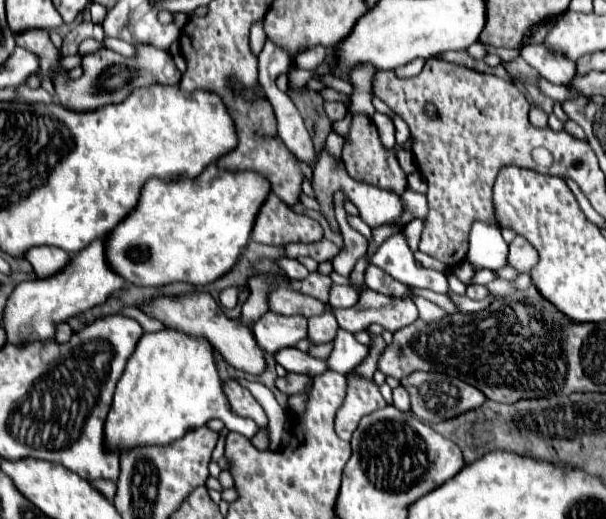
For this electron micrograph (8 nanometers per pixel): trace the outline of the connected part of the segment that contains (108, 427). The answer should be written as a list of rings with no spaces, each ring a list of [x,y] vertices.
[[[174,329],[144,333],[118,379],[104,425],[104,445],[108,451],[168,445],[188,431],[206,425],[210,419],[222,419],[230,431],[238,431],[248,439],[258,431],[252,419],[238,417],[230,411],[212,359],[212,347],[204,339],[194,339]]]

